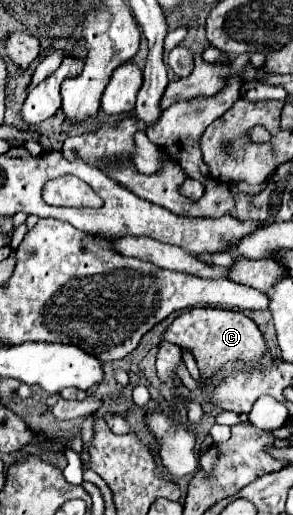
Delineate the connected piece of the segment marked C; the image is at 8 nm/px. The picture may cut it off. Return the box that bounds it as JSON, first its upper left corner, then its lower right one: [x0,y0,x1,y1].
[162,308,266,376]

